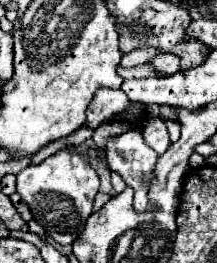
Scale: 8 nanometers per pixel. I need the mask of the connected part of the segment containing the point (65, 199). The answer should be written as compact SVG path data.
M70 148L56 152L54 156L46 158L36 166L26 166L16 176L16 192L30 206L34 220L40 226L44 226L46 234L54 242L62 246L72 244L78 232L86 226L86 220L92 214L94 196L98 194L98 186L100 186L98 174L90 166L88 158L84 154L76 154Z

